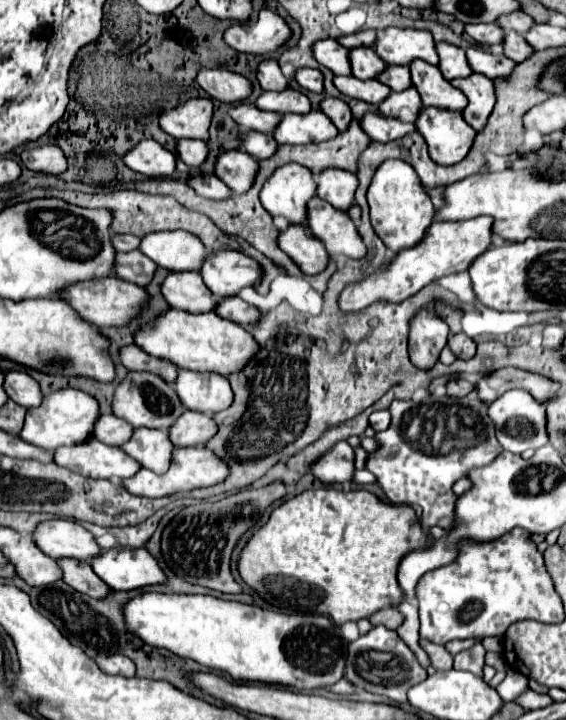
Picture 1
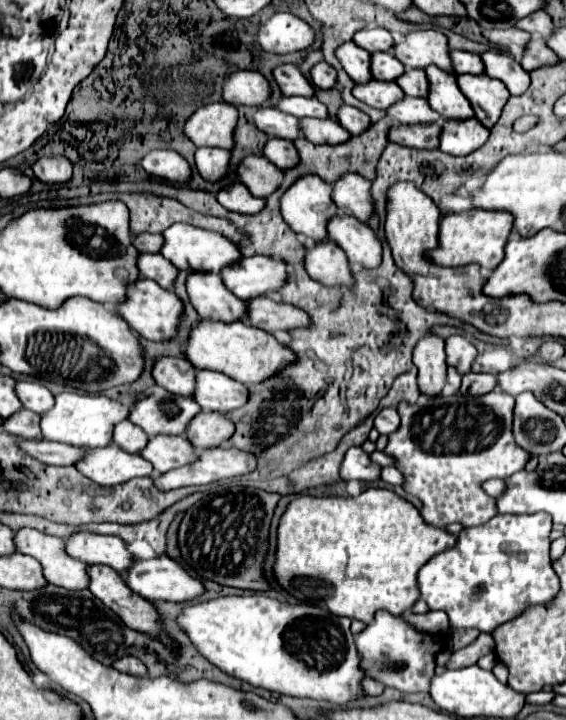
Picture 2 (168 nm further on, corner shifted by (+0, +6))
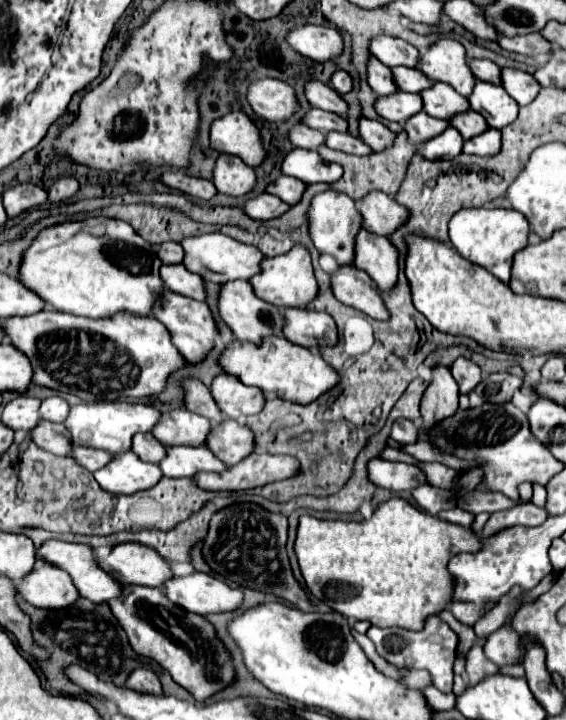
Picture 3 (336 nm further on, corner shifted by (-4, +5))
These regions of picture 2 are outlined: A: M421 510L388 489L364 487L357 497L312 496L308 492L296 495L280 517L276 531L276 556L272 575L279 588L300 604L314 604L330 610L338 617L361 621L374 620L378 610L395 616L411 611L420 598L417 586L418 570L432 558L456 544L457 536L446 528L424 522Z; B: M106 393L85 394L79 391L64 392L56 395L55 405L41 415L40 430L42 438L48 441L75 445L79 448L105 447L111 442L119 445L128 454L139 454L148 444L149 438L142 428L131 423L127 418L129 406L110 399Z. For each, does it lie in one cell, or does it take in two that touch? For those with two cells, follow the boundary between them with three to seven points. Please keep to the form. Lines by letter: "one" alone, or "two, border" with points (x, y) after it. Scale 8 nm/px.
A: one
B: two, border (126, 418), (123, 418), (113, 427), (112, 441)

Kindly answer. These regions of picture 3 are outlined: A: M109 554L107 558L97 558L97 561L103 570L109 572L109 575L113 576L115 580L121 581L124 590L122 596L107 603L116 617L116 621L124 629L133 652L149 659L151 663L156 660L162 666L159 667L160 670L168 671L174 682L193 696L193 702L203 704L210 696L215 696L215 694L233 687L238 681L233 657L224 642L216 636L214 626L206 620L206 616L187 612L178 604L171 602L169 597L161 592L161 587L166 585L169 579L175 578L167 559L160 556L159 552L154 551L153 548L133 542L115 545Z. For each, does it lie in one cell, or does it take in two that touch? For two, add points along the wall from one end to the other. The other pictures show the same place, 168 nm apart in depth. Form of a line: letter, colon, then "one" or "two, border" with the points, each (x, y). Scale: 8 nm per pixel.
A: two, border (124, 585), (146, 585), (160, 589)

